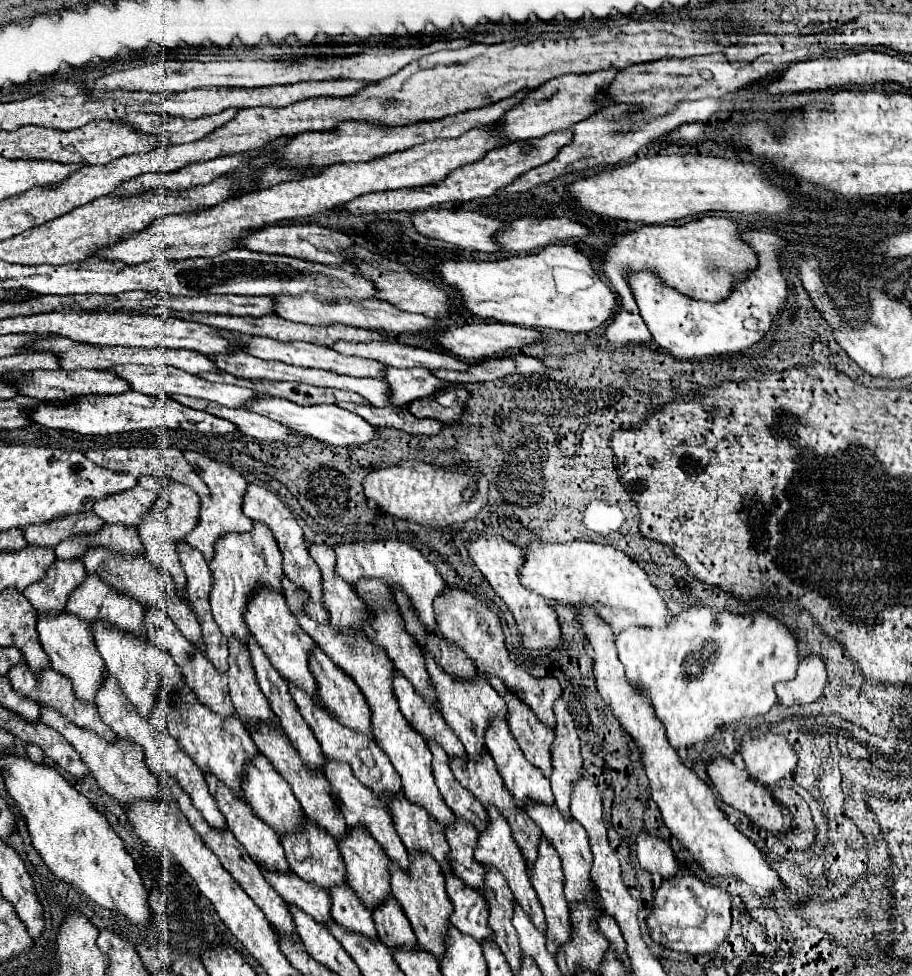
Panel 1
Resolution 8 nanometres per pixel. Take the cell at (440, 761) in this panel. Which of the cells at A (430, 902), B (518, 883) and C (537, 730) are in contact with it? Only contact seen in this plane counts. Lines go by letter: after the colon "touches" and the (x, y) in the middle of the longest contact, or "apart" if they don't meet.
A: apart
B: touches (488, 820)
C: apart

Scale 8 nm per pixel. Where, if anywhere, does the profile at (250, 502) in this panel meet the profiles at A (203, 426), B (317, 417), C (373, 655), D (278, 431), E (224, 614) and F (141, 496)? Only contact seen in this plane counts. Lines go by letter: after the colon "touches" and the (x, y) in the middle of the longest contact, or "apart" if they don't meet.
A: apart
B: apart
C: touches (302, 603)
D: apart
E: touches (275, 541)
F: apart

